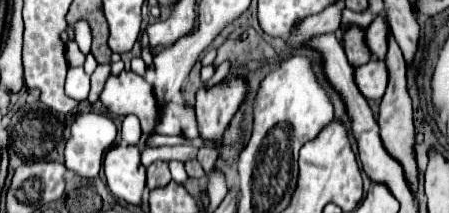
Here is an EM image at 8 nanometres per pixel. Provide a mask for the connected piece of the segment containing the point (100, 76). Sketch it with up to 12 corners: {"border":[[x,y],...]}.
{"border":[[99,64],[91,76],[89,104],[99,102],[109,78],[109,64]]}

